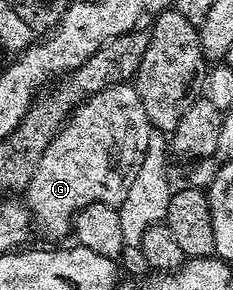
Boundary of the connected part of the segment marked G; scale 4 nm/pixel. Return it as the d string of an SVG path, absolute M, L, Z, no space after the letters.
M132 83L109 84L103 90L94 92L84 104L78 105L65 121L51 146L47 146L31 178L27 189L27 204L36 223L38 220L49 236L69 236L74 227L74 217L85 207L92 203L107 203L112 206L124 203L135 176L143 166L150 135L151 125L147 110L143 110L143 102Z

